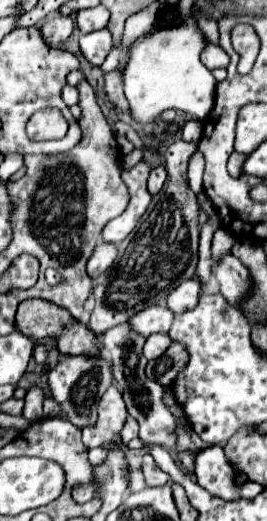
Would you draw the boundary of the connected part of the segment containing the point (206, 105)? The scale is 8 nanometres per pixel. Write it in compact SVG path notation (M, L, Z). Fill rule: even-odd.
M186 17L172 27L158 25L132 45L130 63L124 71L124 93L130 103L130 115L140 125L154 123L164 111L176 109L204 121L214 105L216 79L200 61L204 37L194 17Z

